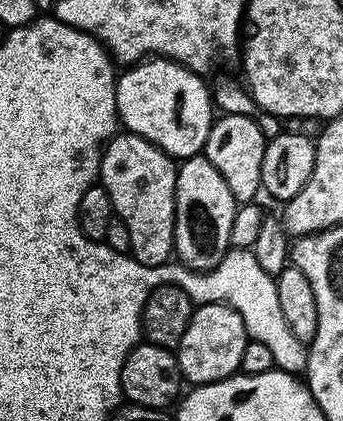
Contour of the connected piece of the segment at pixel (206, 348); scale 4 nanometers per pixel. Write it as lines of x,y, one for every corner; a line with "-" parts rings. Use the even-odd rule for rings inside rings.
223,302
198,305
175,351
182,379
189,384
204,384
232,378
240,371
243,348
247,348
250,340
243,316
237,310

